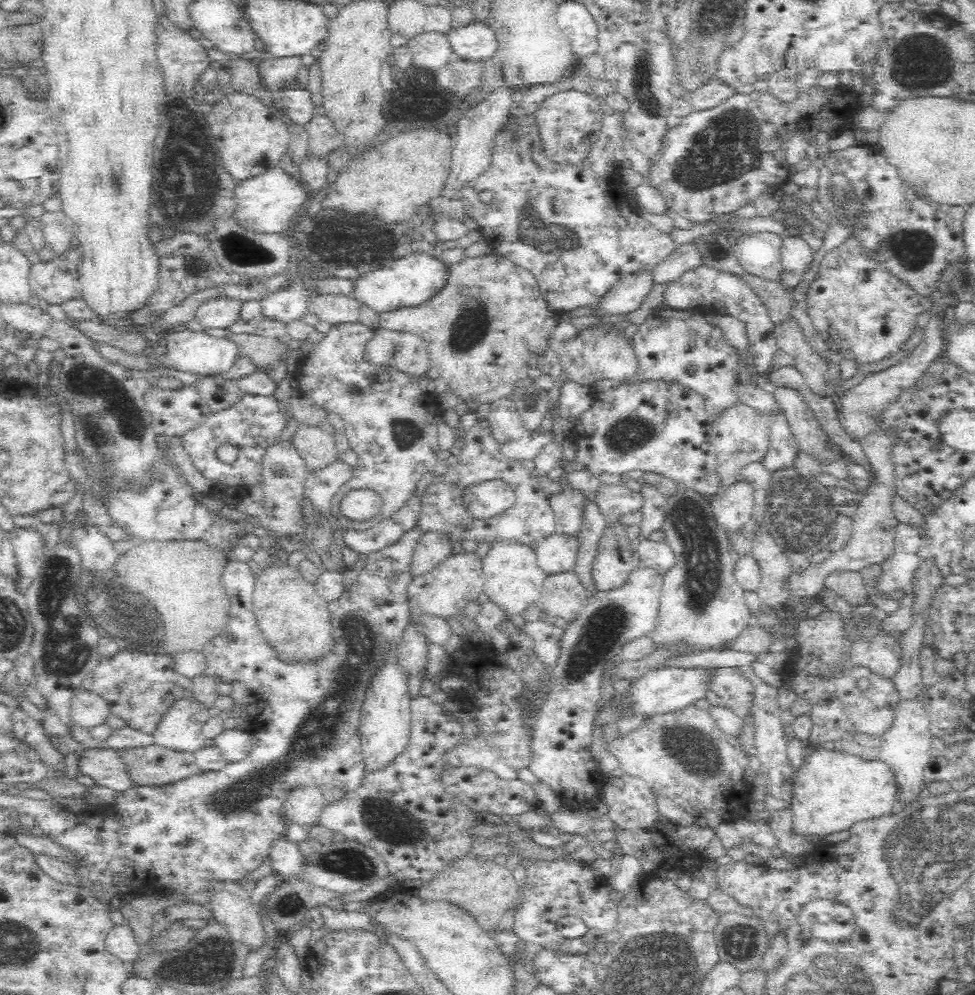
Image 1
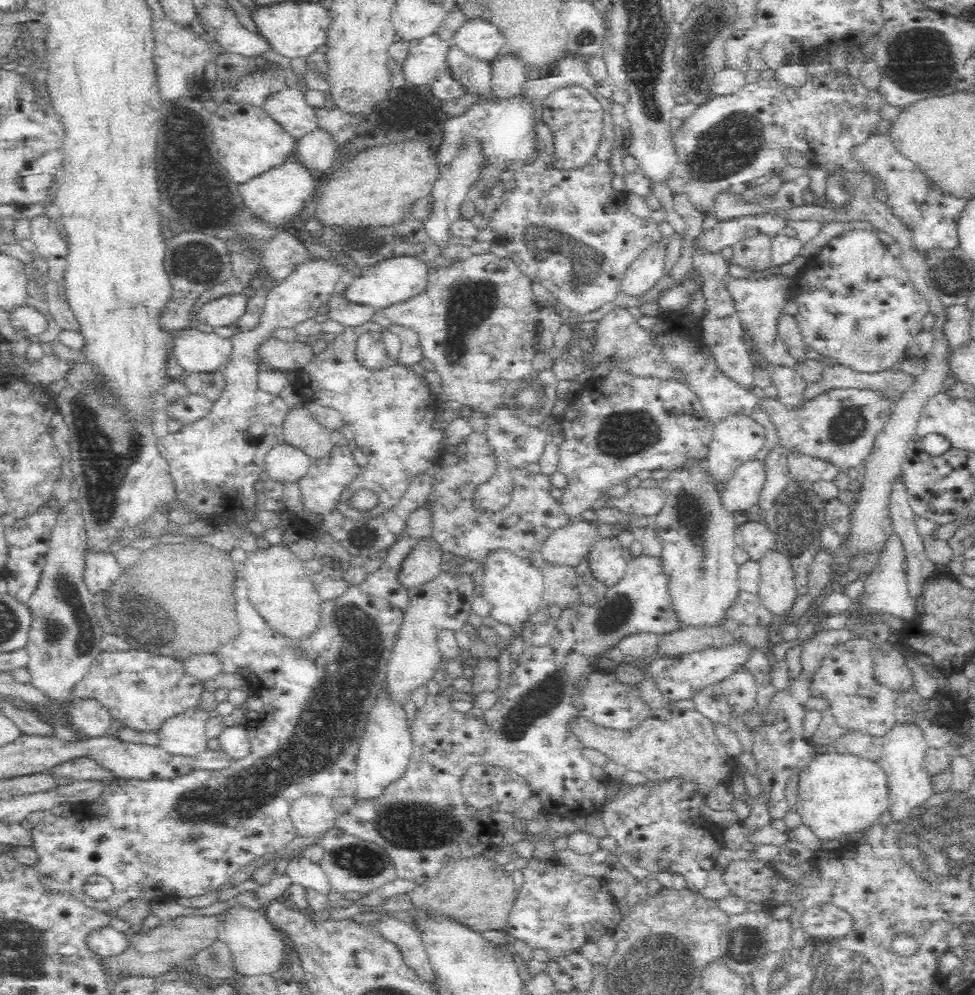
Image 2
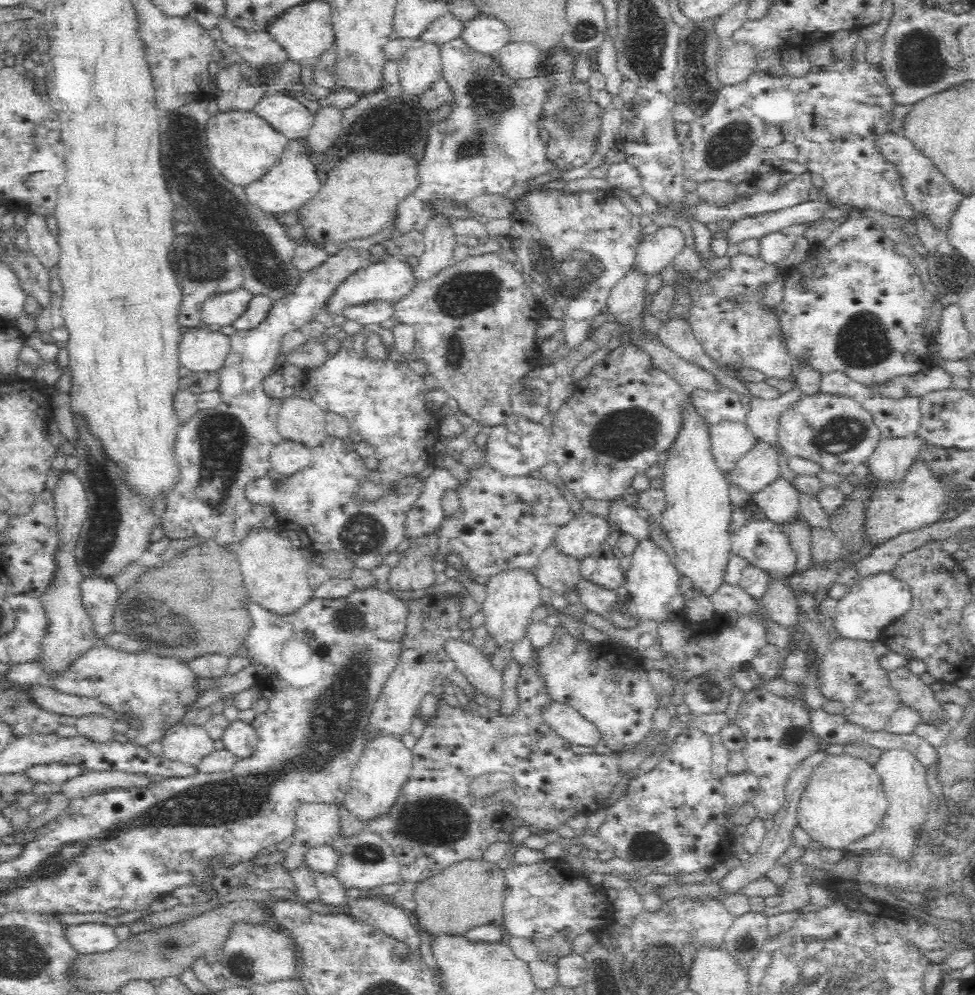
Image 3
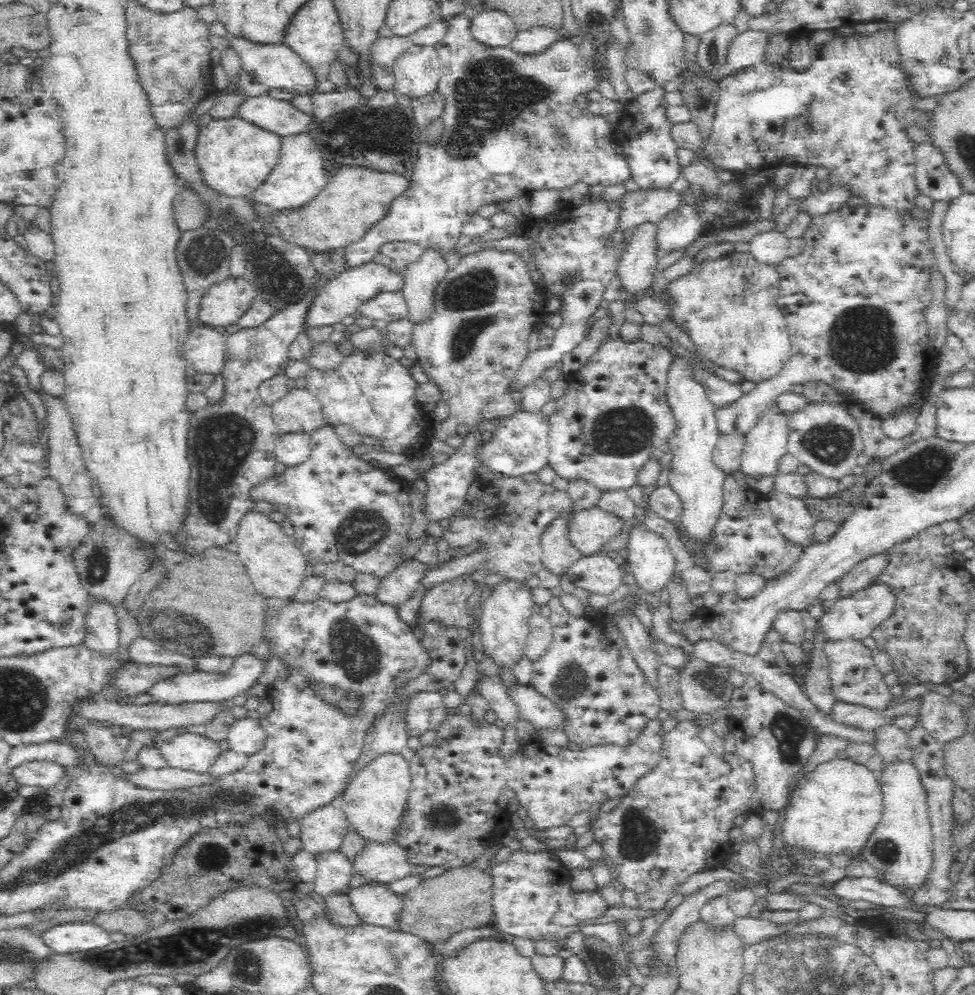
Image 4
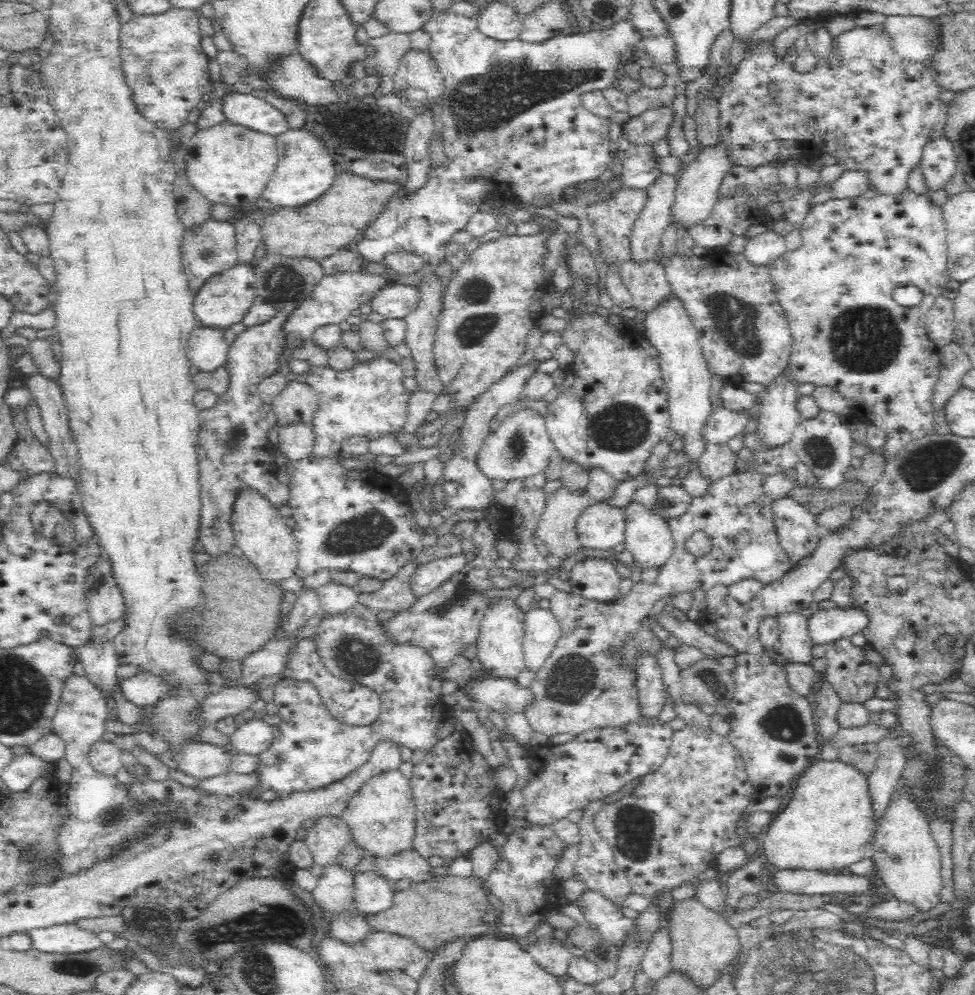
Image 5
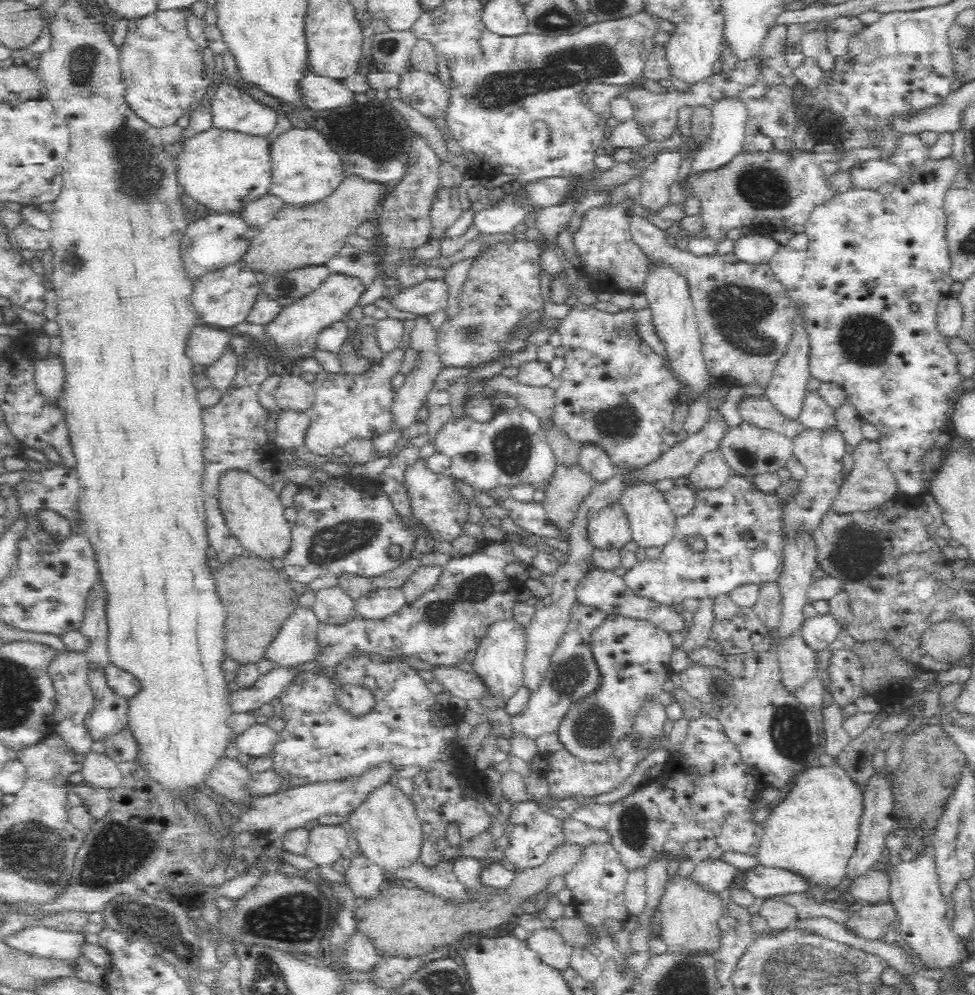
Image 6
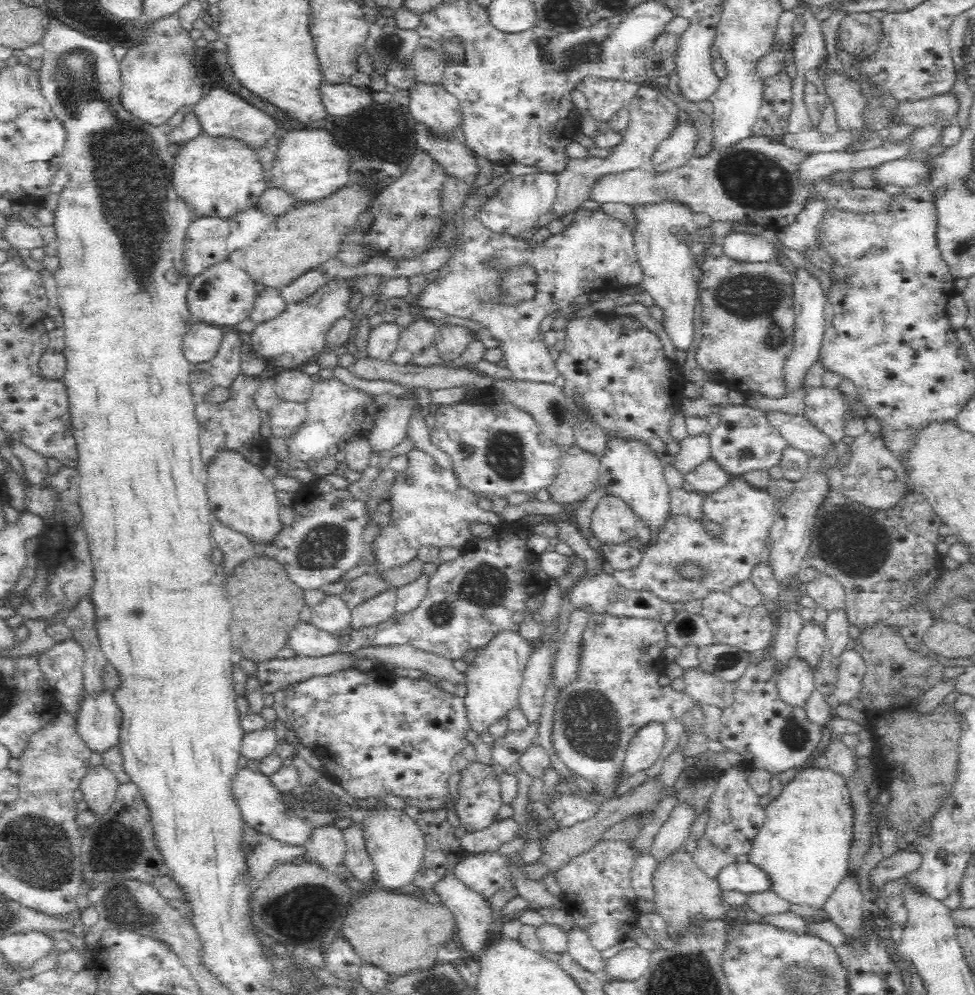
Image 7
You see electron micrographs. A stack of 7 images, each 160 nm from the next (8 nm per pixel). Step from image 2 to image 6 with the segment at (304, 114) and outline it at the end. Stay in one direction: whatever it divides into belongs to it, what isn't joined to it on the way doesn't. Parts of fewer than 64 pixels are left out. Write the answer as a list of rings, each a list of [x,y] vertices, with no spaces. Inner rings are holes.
[[[222,84],[222,86],[218,86],[218,92],[211,93],[207,100],[211,103],[215,128],[236,130],[250,133],[252,136],[266,137],[278,128],[278,114],[274,109],[258,100],[254,100],[250,94],[242,92],[236,86]]]

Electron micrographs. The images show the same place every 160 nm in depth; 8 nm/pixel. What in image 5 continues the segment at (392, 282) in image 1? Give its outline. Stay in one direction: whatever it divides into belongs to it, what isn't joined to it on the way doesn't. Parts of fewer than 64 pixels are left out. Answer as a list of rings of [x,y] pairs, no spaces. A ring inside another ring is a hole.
[[[362,269],[358,271],[338,272],[330,276],[324,275],[321,281],[314,287],[310,296],[302,304],[291,312],[285,332],[288,340],[287,348],[292,349],[301,344],[303,340],[313,338],[313,331],[324,325],[338,325],[346,321],[352,310],[356,310],[362,304],[368,304],[373,296],[382,288],[393,282],[392,277],[366,272]]]

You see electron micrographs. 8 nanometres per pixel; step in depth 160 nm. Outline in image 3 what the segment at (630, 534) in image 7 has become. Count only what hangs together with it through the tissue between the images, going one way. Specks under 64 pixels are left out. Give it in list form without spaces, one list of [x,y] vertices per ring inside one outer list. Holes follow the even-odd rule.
[[[582,511],[575,518],[562,526],[555,535],[552,545],[560,555],[566,555],[579,561],[603,544],[609,536],[607,520]]]

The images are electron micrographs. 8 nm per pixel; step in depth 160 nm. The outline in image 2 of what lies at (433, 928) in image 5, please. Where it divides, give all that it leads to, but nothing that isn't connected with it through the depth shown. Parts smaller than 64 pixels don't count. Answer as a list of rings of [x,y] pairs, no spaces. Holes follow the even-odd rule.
[[[482,854],[450,861],[436,876],[409,892],[414,905],[428,908],[432,913],[457,917],[480,934],[492,928],[502,928],[507,923],[517,894],[518,884],[514,883],[514,876],[506,872],[504,866],[496,863],[494,859],[486,859]]]

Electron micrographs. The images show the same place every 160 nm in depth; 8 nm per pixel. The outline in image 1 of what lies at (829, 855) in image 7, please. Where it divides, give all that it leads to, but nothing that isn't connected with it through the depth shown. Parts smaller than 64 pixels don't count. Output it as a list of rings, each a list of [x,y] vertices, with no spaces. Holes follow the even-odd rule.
[[[807,747],[804,762],[796,769],[791,815],[793,831],[820,841],[828,834],[848,830],[852,824],[892,812],[898,800],[894,770],[882,760],[864,760],[852,754]]]

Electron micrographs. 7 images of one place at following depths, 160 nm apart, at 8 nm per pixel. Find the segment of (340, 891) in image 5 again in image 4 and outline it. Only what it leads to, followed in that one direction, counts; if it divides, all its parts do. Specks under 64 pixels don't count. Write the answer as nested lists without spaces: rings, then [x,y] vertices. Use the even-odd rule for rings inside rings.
[[[326,850],[314,855],[317,864],[316,884],[313,889],[313,896],[324,896],[332,894],[338,890],[344,890],[347,887],[351,876],[351,860],[341,851]]]

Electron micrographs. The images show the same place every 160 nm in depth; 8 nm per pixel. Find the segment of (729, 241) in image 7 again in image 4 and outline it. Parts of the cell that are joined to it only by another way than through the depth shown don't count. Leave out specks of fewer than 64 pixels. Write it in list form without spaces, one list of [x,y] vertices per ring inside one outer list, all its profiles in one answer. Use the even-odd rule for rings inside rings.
[[[779,231],[756,234],[749,242],[749,250],[758,262],[774,266],[784,262],[793,251],[790,238]]]

